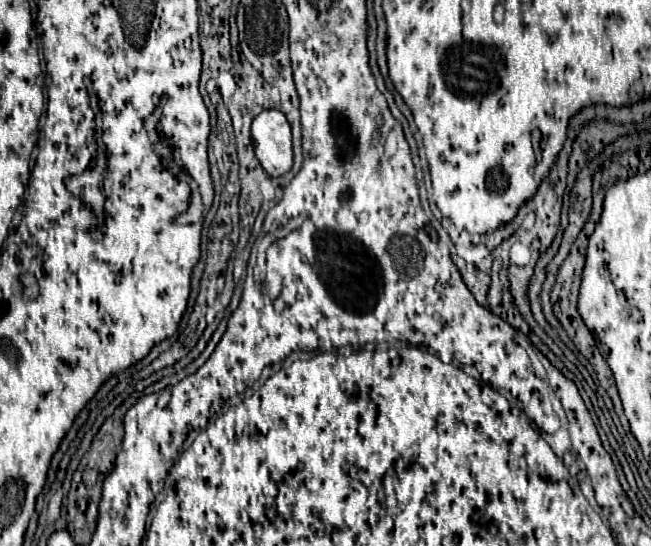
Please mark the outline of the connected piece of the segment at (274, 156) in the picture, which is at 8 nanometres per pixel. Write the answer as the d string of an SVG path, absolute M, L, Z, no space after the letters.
M278 109L262 111L252 121L254 153L270 177L280 177L292 167L292 133Z

